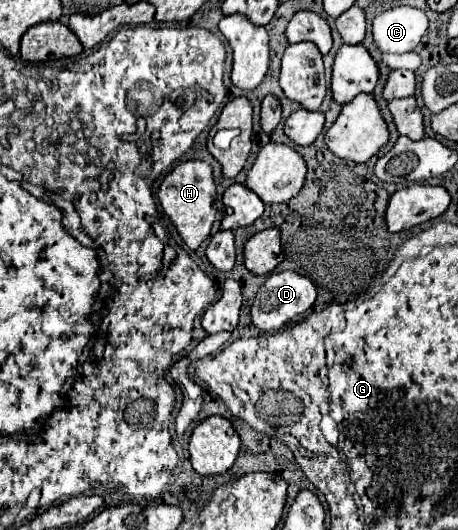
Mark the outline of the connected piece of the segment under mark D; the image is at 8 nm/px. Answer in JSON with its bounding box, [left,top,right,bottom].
[252,271,316,331]

